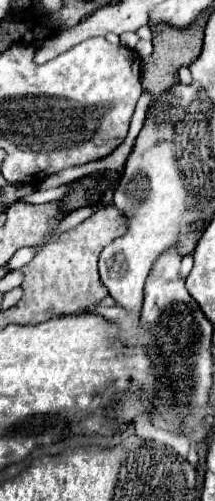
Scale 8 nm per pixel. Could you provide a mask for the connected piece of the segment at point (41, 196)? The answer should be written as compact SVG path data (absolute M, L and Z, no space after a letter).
M61 185L61 187L49 189L49 191L41 191L41 189L33 191L33 193L25 195L25 197L21 197L21 199L23 199L23 203L51 203L51 201L57 201L59 197L63 197L67 191L69 191L69 187Z

